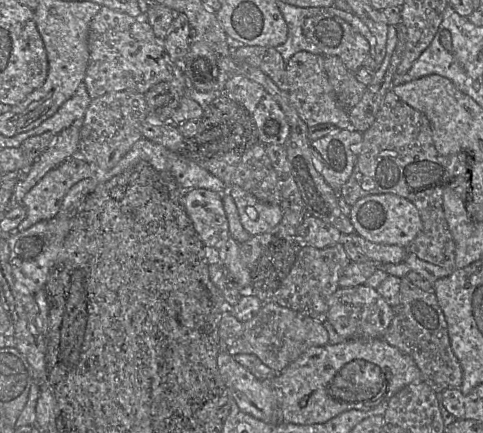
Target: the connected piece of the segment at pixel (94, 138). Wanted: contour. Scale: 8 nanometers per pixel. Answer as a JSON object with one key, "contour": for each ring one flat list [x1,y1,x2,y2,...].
{"contour":[[115,91,92,99,80,122,78,155,103,170,110,170,141,139,142,126,148,120,145,94,133,91]]}

